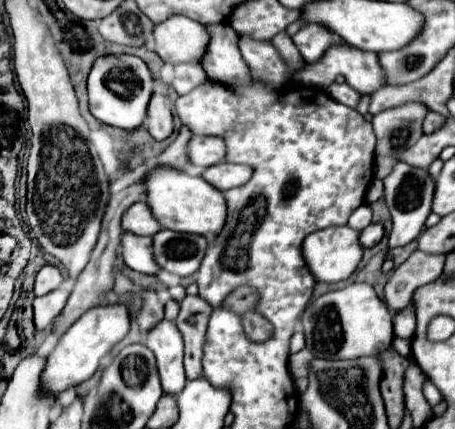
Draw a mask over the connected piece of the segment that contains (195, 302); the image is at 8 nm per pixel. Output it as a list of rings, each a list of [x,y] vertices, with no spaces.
[[[186,295],[180,301],[176,325],[184,337],[184,369],[188,379],[202,375],[202,345],[212,307],[200,295]]]

